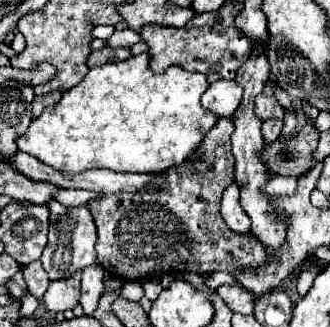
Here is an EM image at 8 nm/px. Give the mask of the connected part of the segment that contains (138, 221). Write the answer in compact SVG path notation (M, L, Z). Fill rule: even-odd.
M219 118L217 124L213 126L213 130L207 132L205 140L199 144L199 152L203 154L201 160L193 162L193 164L181 164L181 166L175 166L175 168L169 168L167 170L167 180L163 182L161 186L161 192L157 194L119 194L119 196L101 196L101 198L95 198L93 202L87 202L91 214L93 214L93 220L95 220L95 226L97 226L97 234L99 234L99 240L97 240L97 260L99 264L111 274L115 276L117 280L121 282L143 282L143 280L149 280L157 274L169 274L171 270L181 270L181 272L195 272L195 274L201 274L201 276L209 276L217 270L223 270L223 272L235 272L239 268L261 268L261 266L267 266L267 254L265 254L265 248L257 242L257 238L253 238L253 234L233 234L233 230L229 230L229 226L225 226L225 220L221 218L219 214L219 200L221 200L221 194L223 190L233 182L233 154L229 150L229 142L231 142L231 132L233 132L233 122L229 118Z

